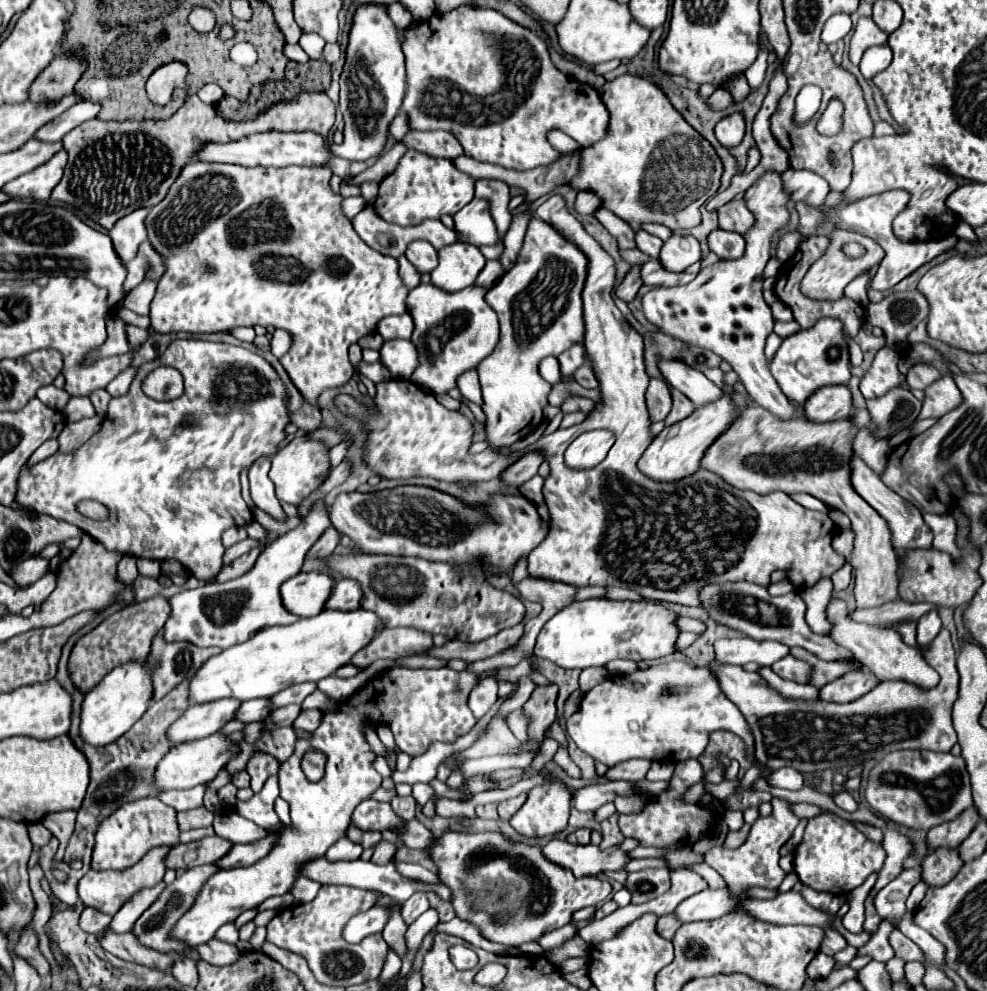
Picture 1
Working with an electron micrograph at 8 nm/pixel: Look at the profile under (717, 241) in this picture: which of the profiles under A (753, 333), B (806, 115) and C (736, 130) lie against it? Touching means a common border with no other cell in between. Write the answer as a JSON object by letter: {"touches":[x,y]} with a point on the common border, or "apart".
{"A":{"touches":[742,253]},"B":"apart","C":"apart"}

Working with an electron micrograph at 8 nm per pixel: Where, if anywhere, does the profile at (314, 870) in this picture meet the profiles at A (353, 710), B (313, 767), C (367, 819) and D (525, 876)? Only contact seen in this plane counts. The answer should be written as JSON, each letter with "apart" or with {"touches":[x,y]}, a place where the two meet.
{"A":{"touches":[308,862]},"B":"apart","C":"apart","D":{"touches":[447,887]}}

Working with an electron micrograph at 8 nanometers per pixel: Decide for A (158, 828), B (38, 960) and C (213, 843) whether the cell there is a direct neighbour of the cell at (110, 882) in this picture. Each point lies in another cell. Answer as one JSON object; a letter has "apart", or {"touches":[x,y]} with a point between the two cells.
{"A":{"touches":[130,865]},"B":"apart","C":{"touches":[165,859]}}

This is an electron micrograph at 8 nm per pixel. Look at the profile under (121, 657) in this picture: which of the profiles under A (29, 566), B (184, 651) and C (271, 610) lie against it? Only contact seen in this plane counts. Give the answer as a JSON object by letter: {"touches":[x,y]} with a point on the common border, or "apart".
{"A":"apart","B":{"touches":[152,640]},"C":{"touches":[169,614]}}

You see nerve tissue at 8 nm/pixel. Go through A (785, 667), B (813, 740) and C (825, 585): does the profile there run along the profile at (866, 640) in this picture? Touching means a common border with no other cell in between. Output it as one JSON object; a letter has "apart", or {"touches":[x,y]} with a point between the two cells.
{"A":"apart","B":{"touches":[914,683]},"C":{"touches":[828,617]}}

